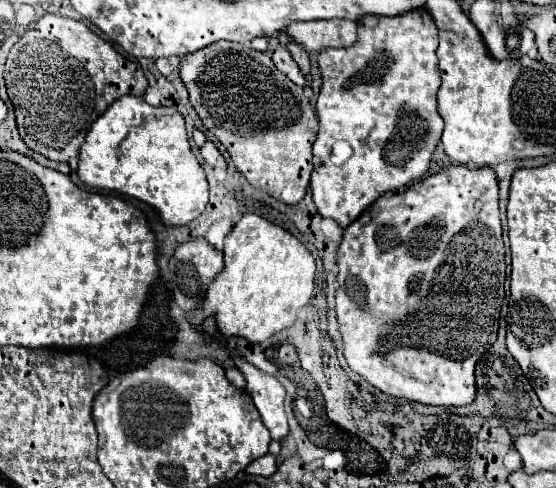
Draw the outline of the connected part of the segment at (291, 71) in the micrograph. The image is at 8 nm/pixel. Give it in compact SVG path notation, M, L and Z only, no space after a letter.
M279 47L279 49L273 53L273 63L275 63L277 69L283 71L295 85L299 85L299 87L307 87L307 85L309 85L309 81L307 81L305 75L301 73L299 65L293 61L291 53L289 53L285 47Z

